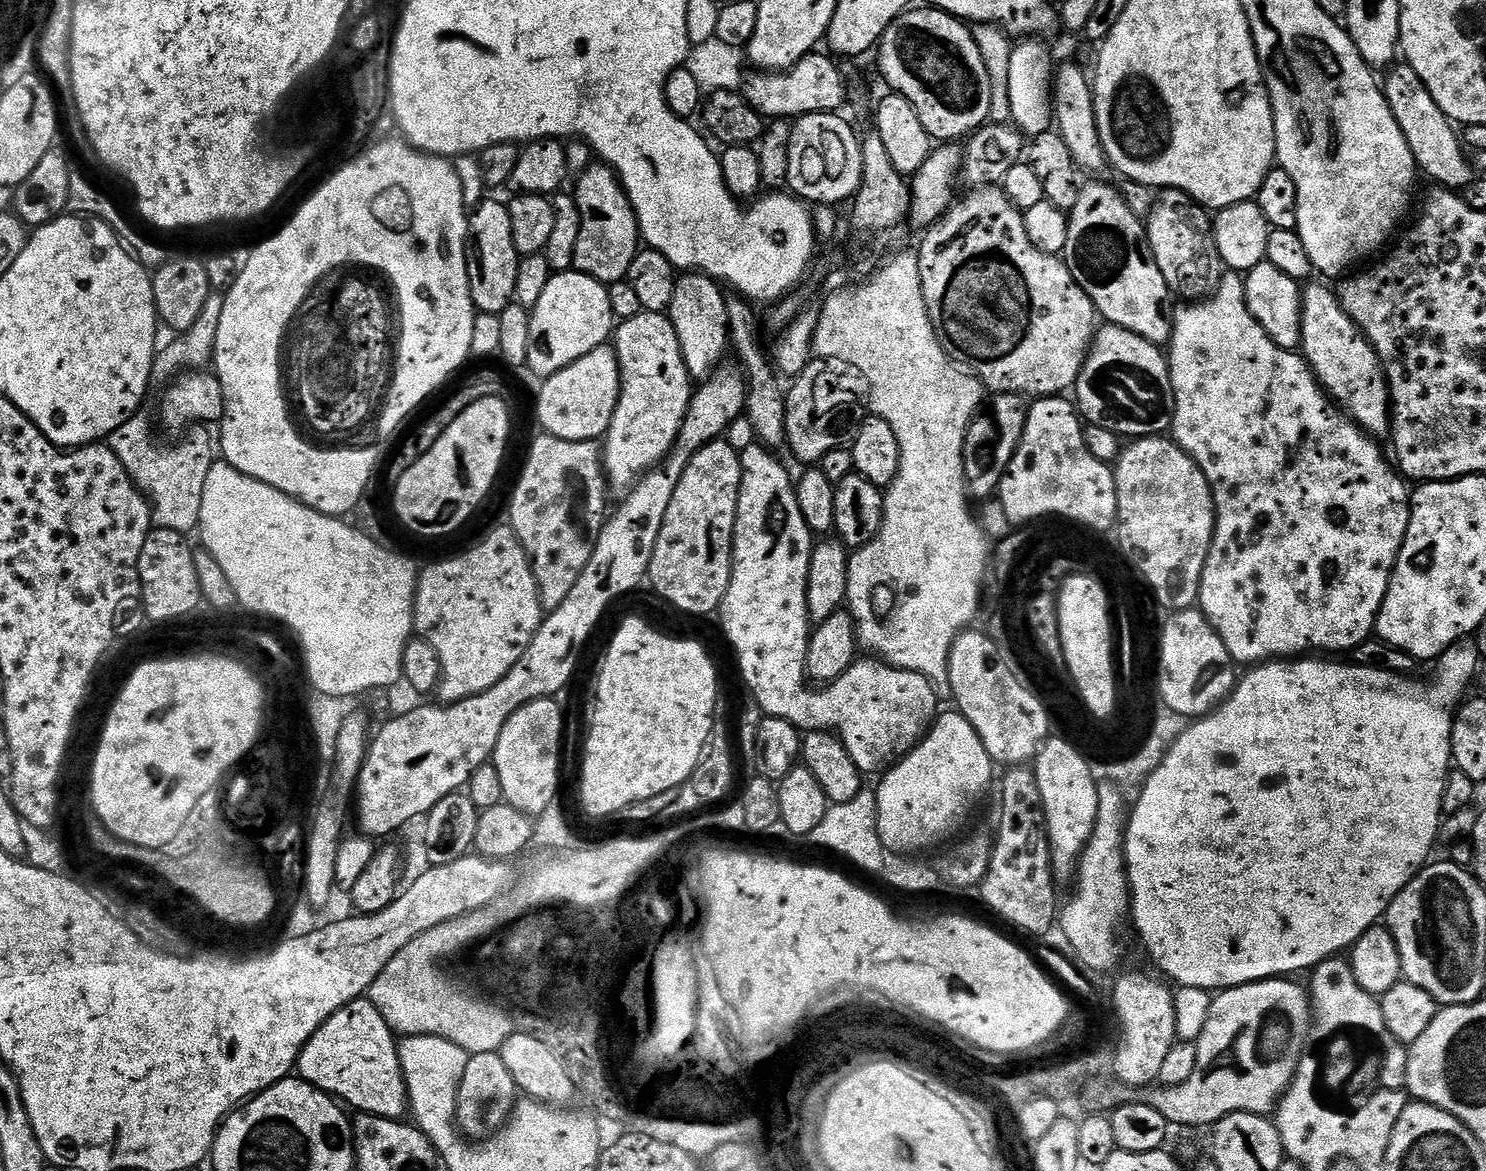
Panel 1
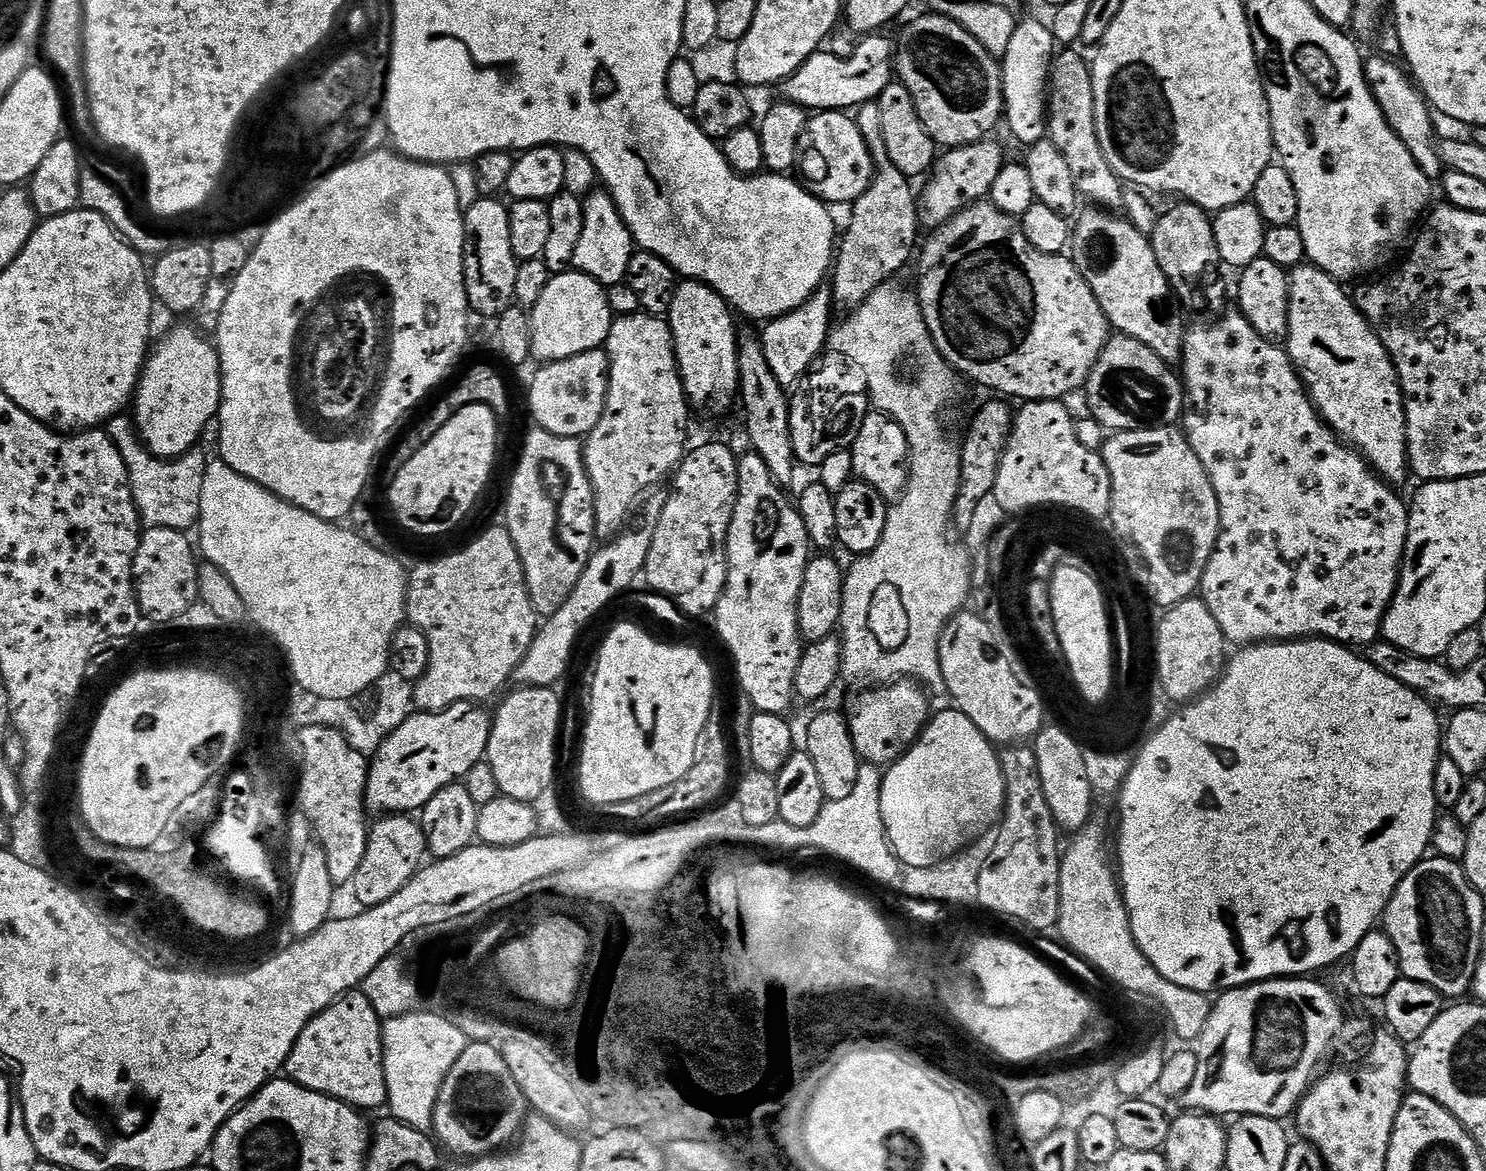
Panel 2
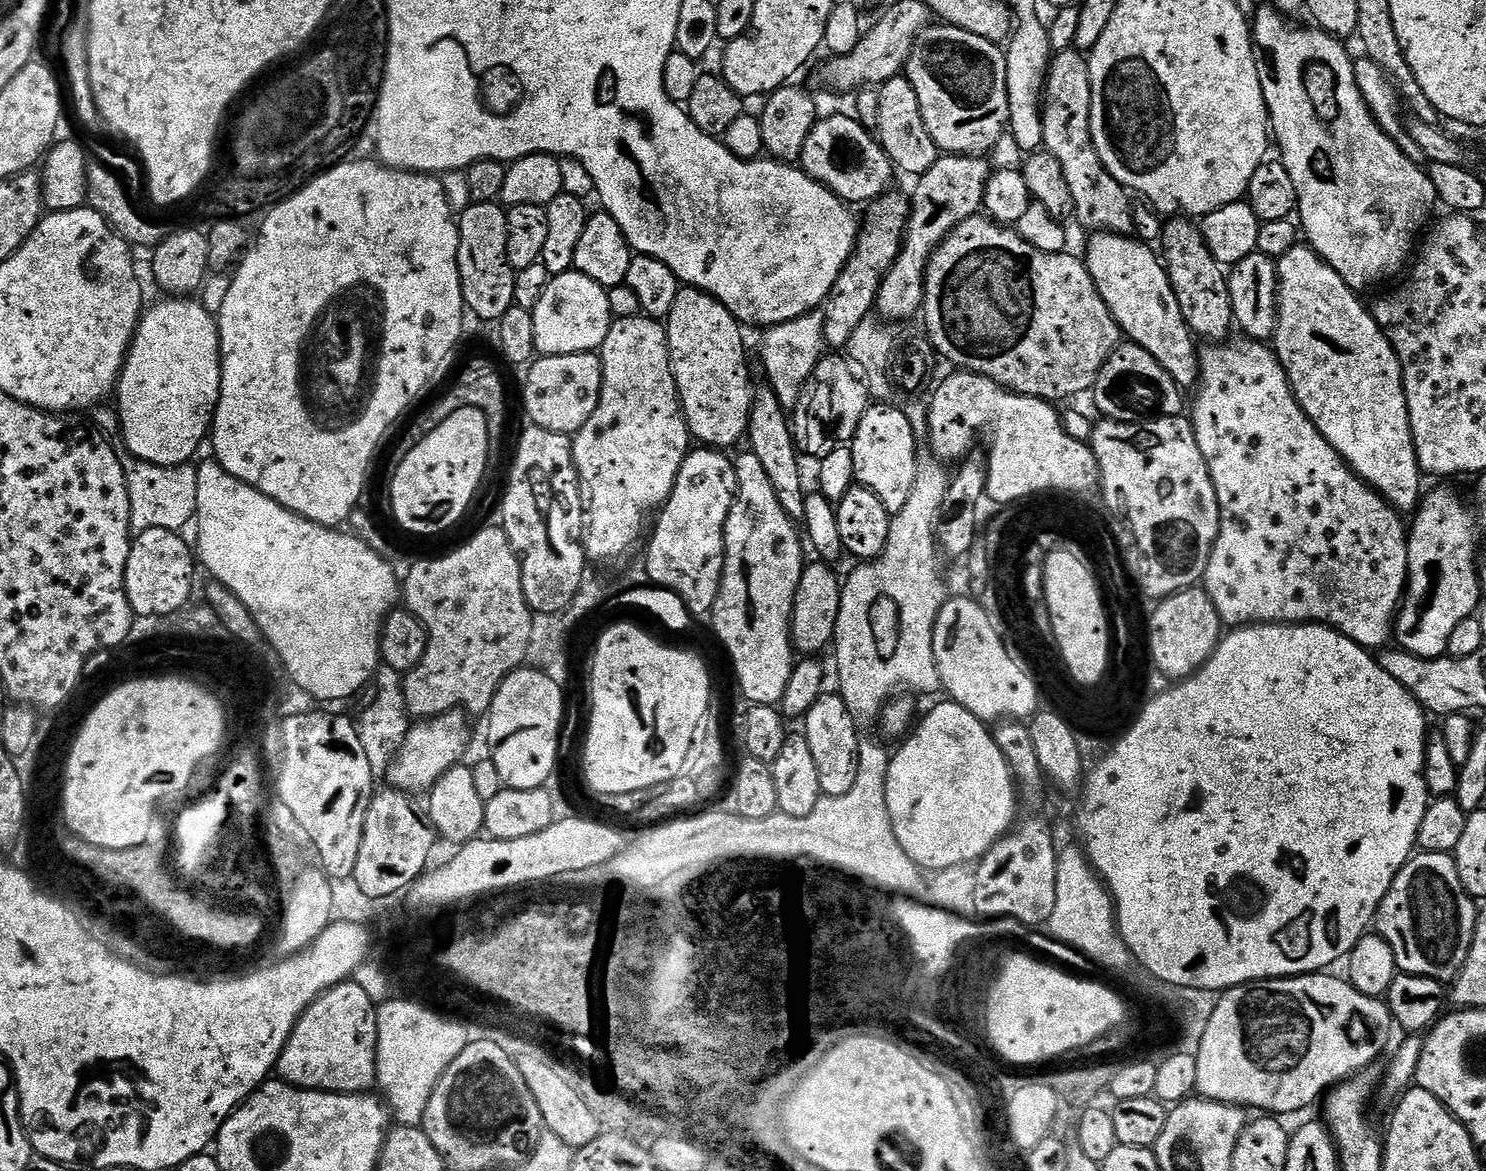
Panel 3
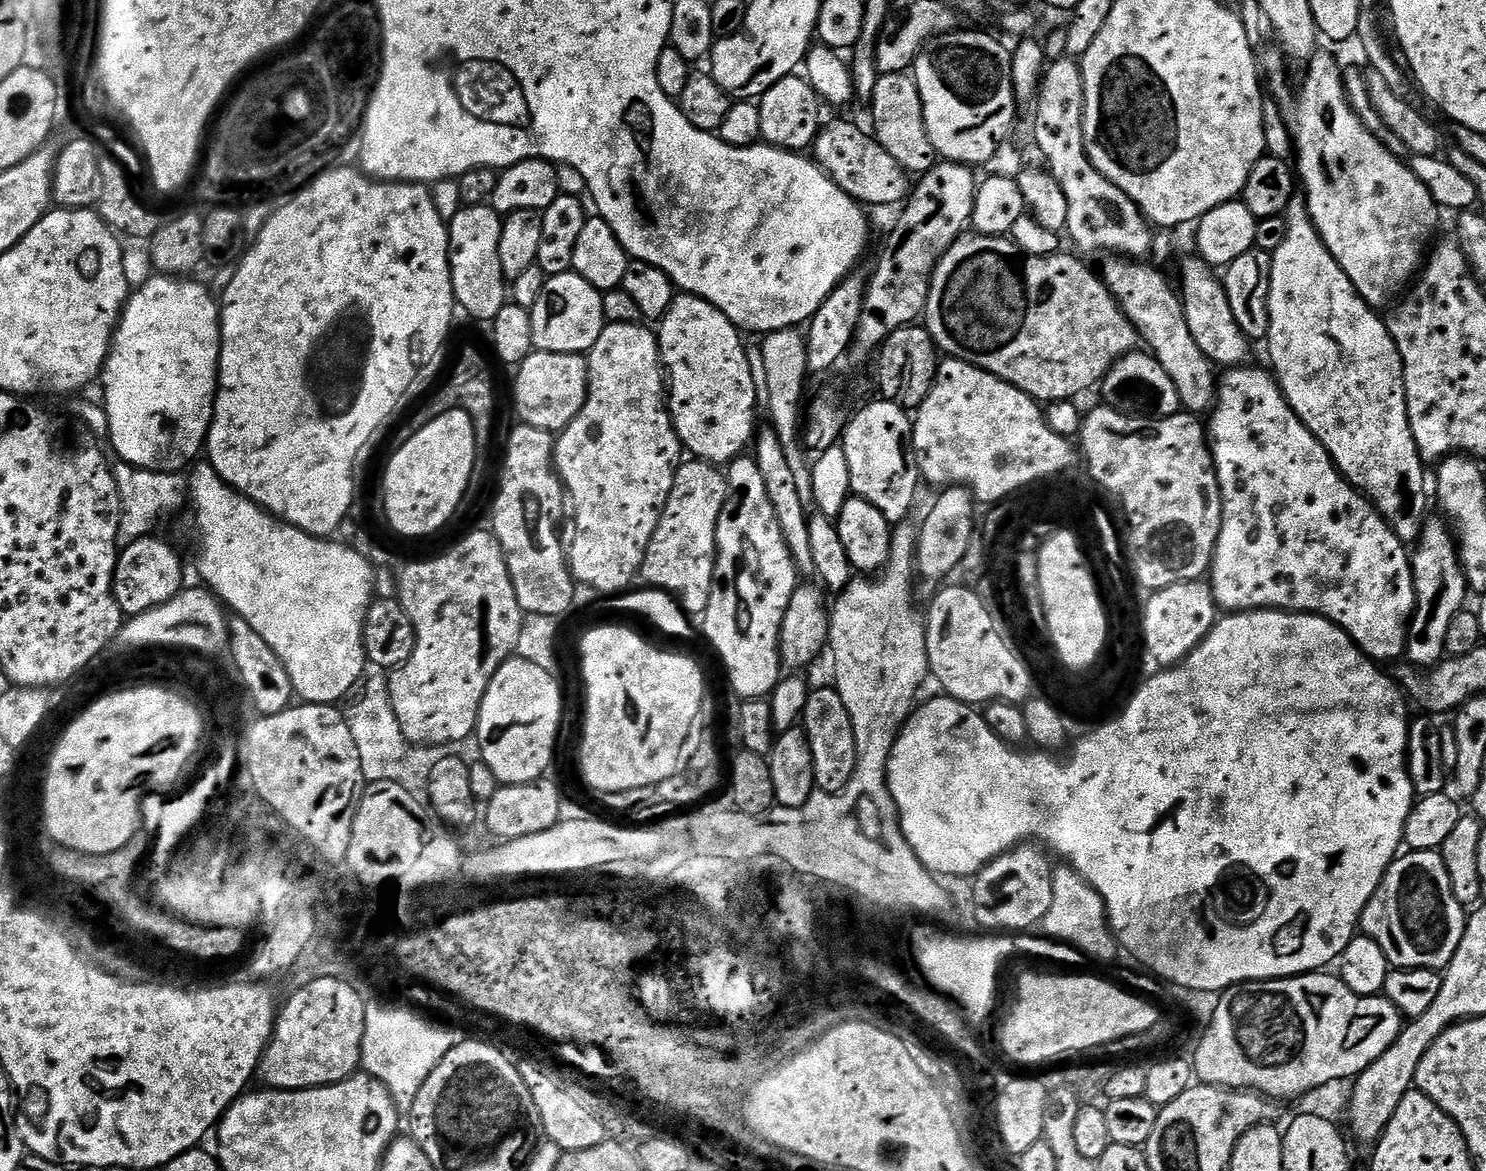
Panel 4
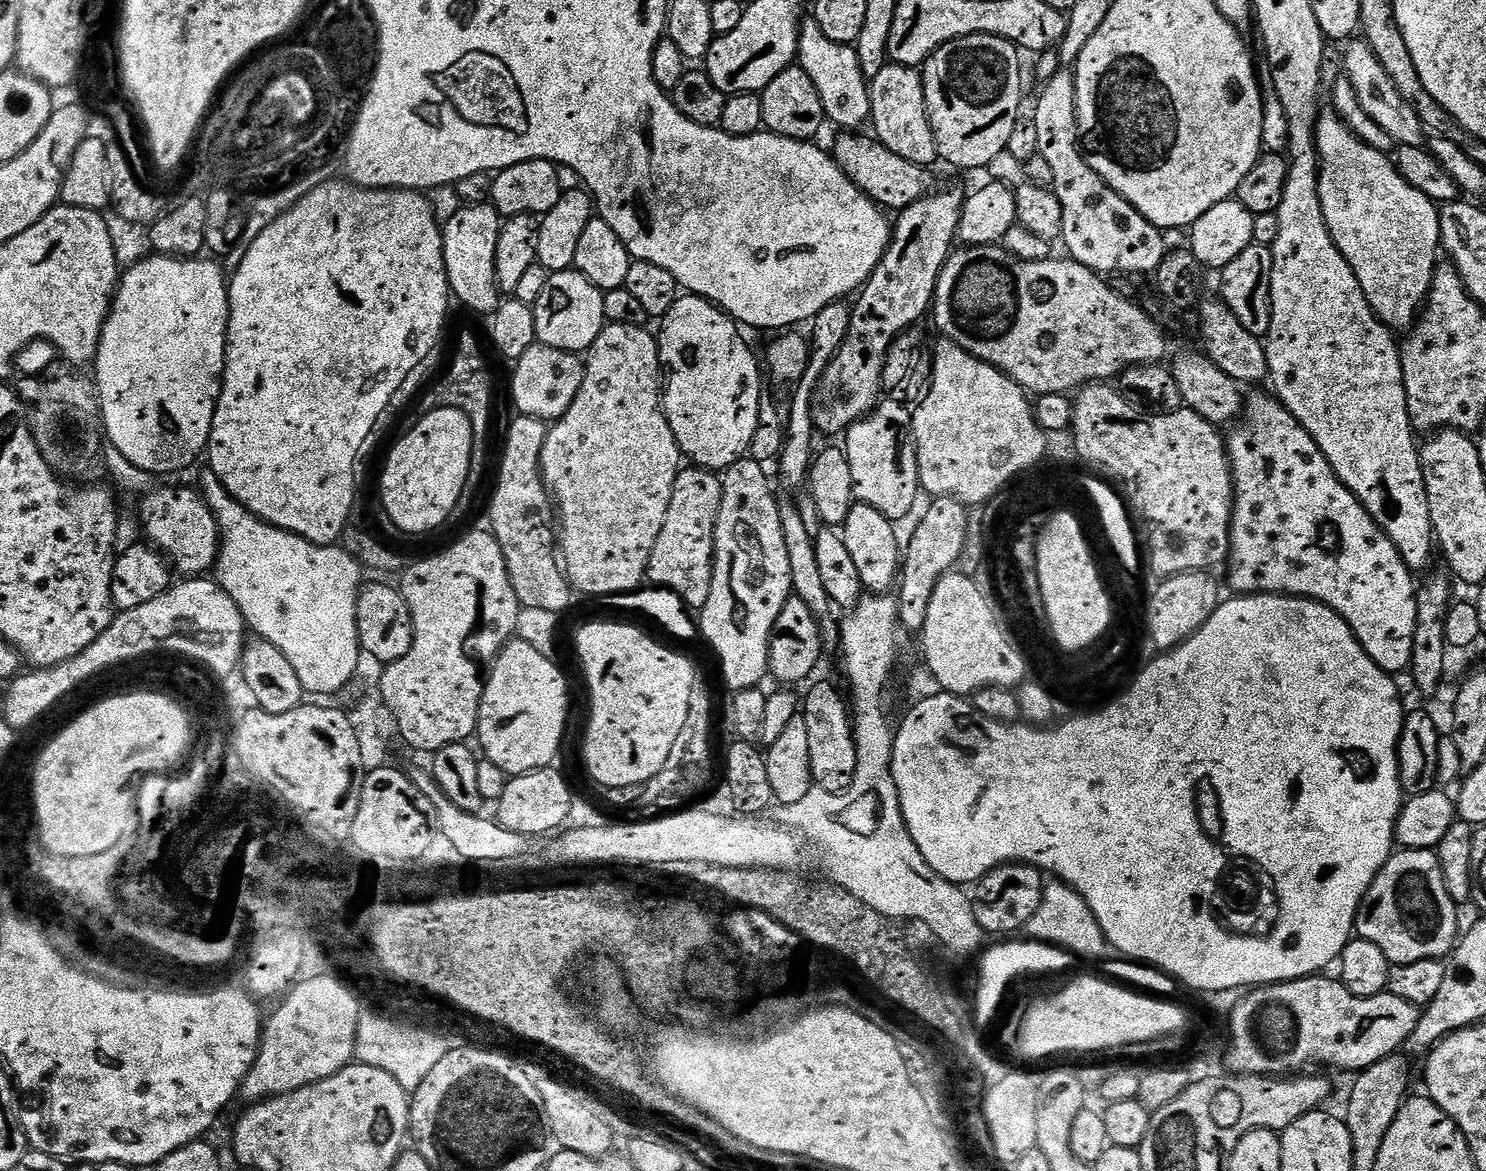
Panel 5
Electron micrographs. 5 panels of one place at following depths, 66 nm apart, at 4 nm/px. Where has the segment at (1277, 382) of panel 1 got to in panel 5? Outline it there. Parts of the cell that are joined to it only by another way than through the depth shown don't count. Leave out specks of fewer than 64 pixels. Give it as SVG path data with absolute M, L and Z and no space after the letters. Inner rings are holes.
M1264 390L1253 391L1256 393L1247 397L1246 407L1243 409L1238 423L1231 429L1233 432L1227 433L1226 436L1234 493L1232 501L1232 546L1228 550L1226 561L1227 568L1229 567L1228 584L1233 588L1231 591L1236 594L1265 592L1275 596L1301 596L1307 600L1322 602L1326 606L1330 606L1330 610L1334 610L1348 623L1350 630L1354 630L1358 642L1366 650L1366 654L1370 654L1370 658L1382 671L1389 674L1407 673L1412 666L1414 634L1418 622L1418 606L1416 605L1418 584L1412 581L1414 579L1412 569L1406 566L1402 554L1398 554L1394 542L1390 542L1390 538L1381 530L1378 522L1374 522L1374 518L1370 518L1370 514L1362 506L1362 502L1358 502L1356 495L1338 479L1336 471L1330 466L1330 462L1326 458L1326 454L1322 454L1318 442L1314 442L1314 438L1301 426L1298 418L1294 418L1294 414L1290 414L1288 407L1280 403L1275 395L1269 394L1267 396L1266 393L1260 391Z

